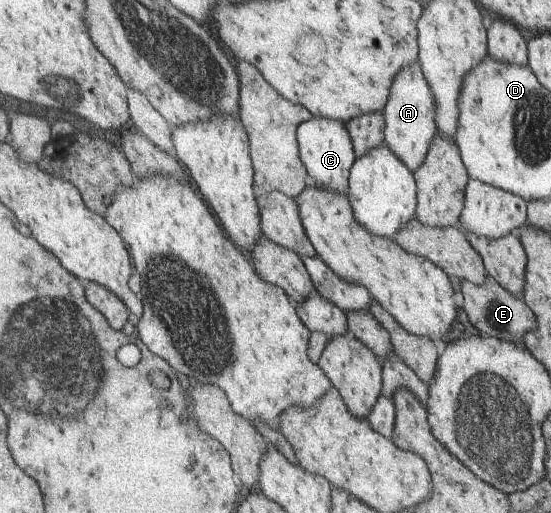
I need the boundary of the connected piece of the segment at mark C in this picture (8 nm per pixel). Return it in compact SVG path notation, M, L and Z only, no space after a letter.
M314 116L311 120L300 125L297 129L297 137L302 161L307 167L314 186L320 186L325 190L332 190L339 194L348 194L351 169L355 164L357 155L347 124L342 120L326 116Z

